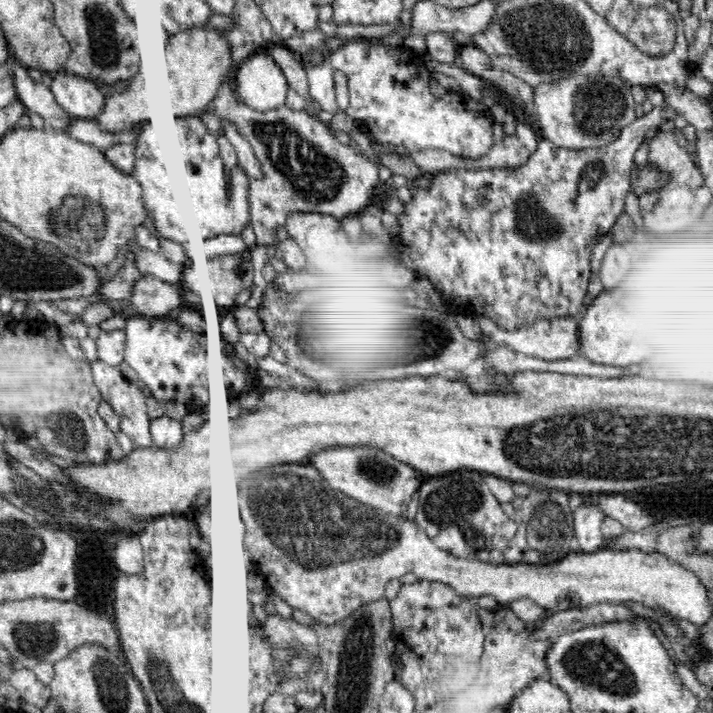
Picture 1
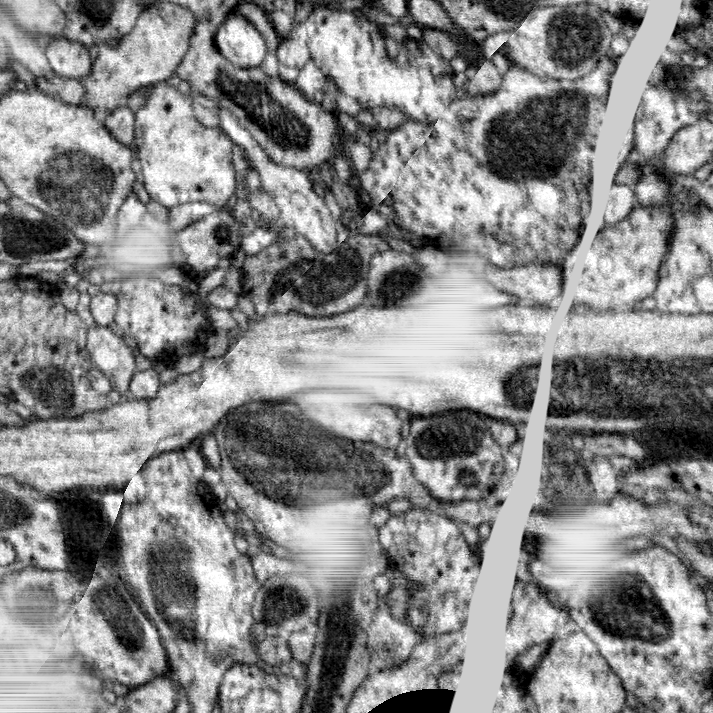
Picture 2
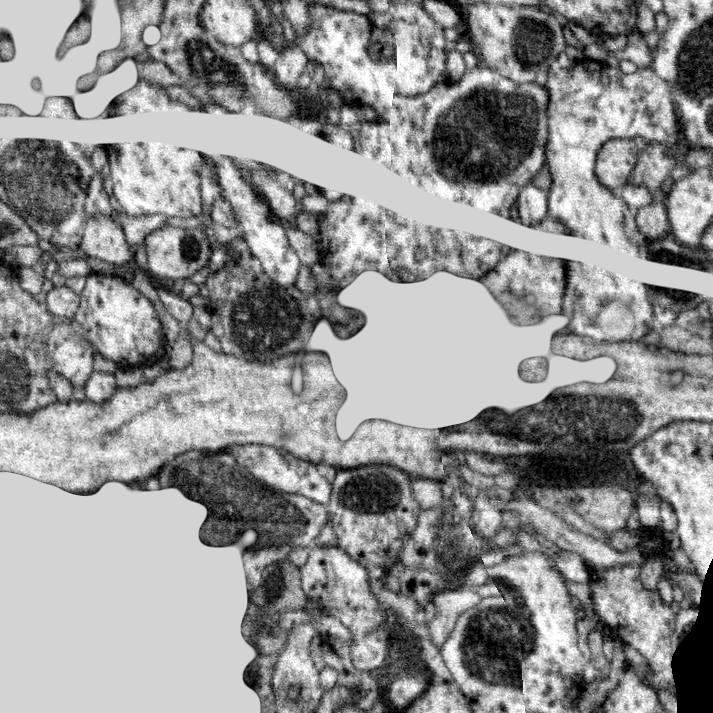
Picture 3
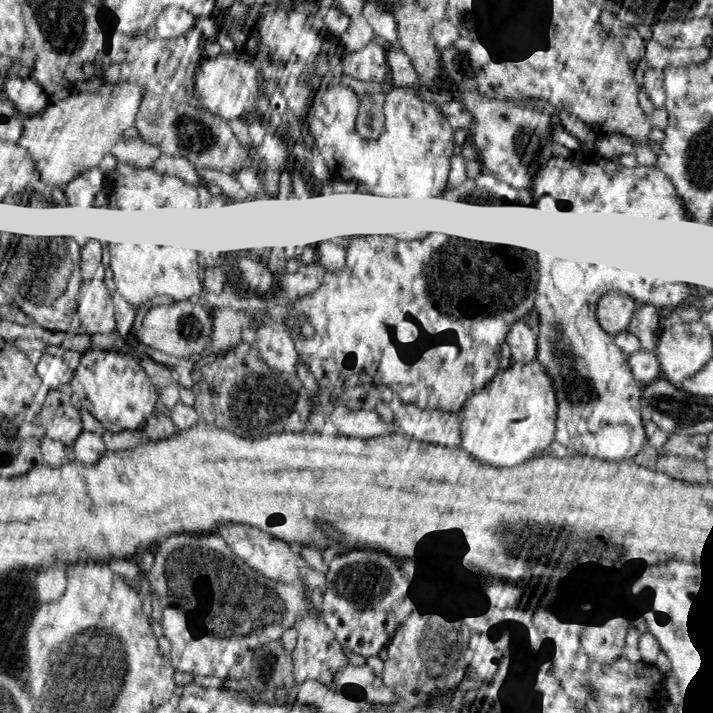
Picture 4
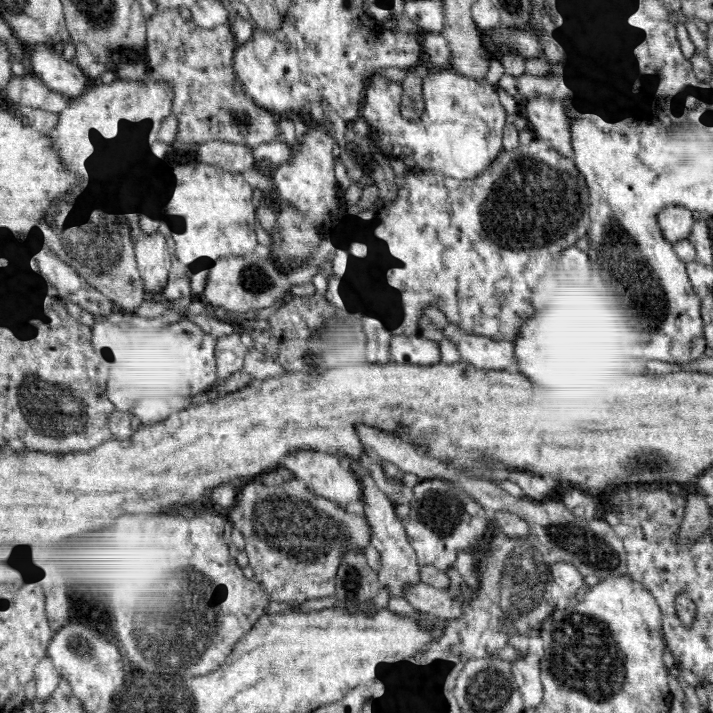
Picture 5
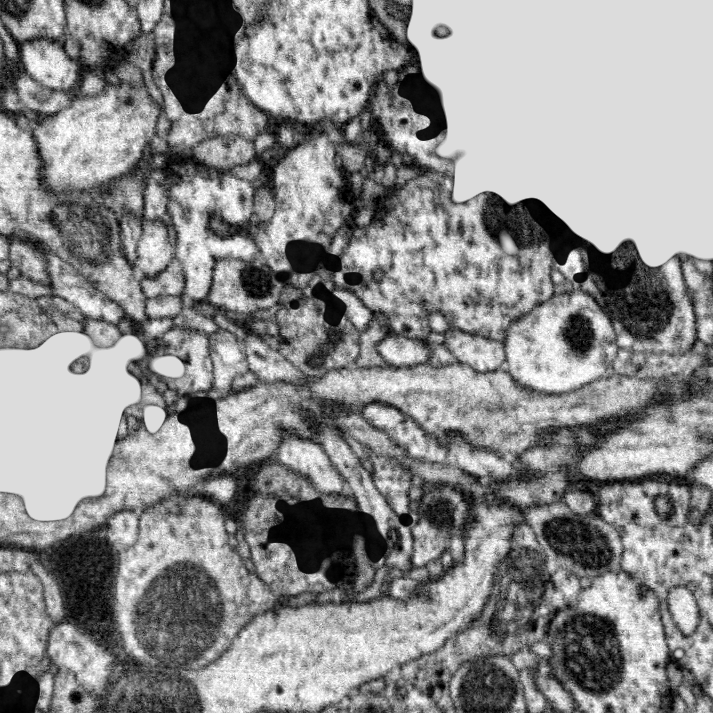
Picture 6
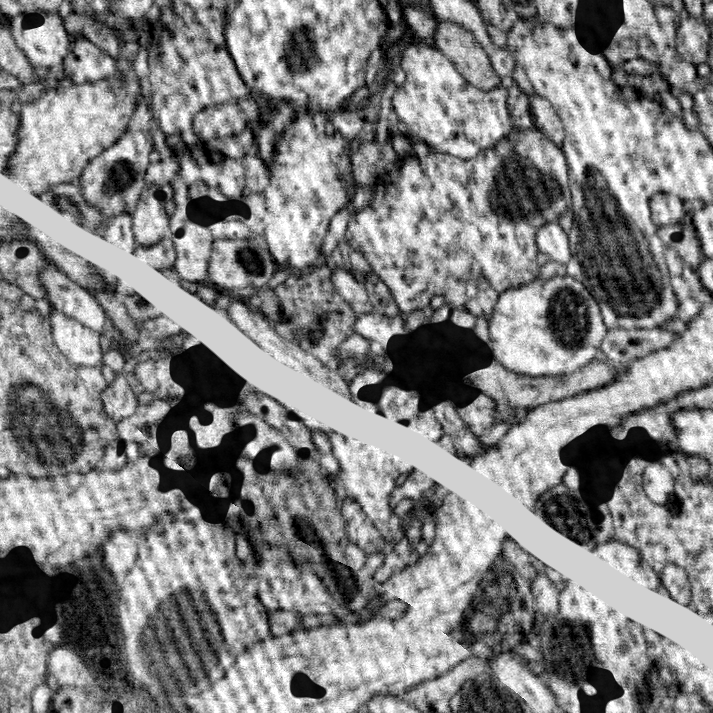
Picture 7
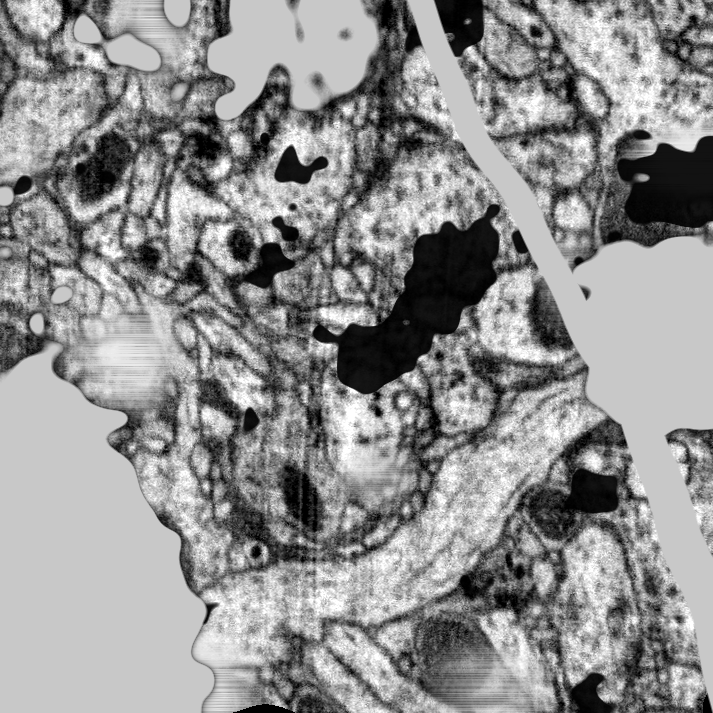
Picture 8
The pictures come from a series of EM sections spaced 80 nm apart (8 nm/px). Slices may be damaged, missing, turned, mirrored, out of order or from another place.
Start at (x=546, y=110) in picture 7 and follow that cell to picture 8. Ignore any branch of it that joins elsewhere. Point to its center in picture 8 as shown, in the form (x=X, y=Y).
(x=585, y=91)

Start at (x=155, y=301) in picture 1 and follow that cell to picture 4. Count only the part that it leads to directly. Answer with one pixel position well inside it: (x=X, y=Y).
(x=96, y=312)

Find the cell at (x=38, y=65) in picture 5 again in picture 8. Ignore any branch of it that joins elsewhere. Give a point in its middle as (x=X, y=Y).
(x=39, y=14)

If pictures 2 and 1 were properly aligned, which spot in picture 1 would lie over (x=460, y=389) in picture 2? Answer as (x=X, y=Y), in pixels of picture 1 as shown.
(x=467, y=451)

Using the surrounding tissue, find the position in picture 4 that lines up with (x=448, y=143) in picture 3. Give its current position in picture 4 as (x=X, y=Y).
(x=444, y=279)

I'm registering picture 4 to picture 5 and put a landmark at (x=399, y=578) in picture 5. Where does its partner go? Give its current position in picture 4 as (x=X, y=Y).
(x=314, y=653)

